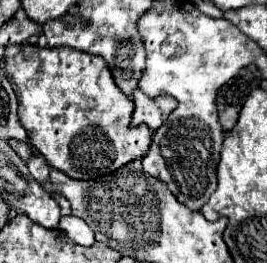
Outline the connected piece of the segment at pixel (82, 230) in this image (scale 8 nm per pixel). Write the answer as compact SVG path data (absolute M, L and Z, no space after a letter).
M67 215L59 221L59 229L69 237L73 239L75 243L79 245L85 245L85 247L91 247L95 243L95 237L93 237L93 231L91 227L79 219L79 217L73 217L73 215Z

